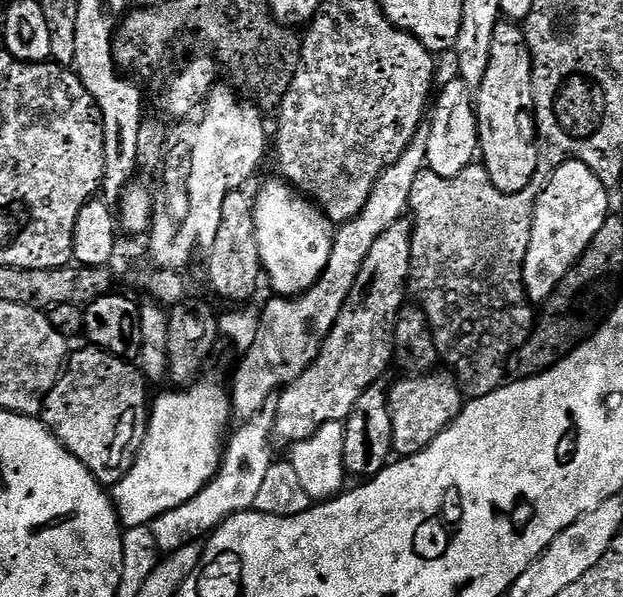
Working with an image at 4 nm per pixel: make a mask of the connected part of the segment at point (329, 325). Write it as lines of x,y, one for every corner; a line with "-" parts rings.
420,126
401,158
386,168
381,178
377,178
369,194
369,202
365,202
365,210
361,210
361,214
357,214
357,218
349,223
338,225
331,242
329,262
319,275
319,281
300,296
271,298
264,306
263,313
258,313
259,329
253,346
248,352
242,353
243,361
235,372
235,381
229,384
231,407
240,421
250,419
264,405
269,394
292,384
317,358
329,330
333,330
333,322
337,322
337,314
341,314
341,306
345,306
353,290
353,282
357,282
365,254
369,254
373,242
377,242
377,238
381,238
381,234
385,234
385,230
408,211
413,181
419,172
427,168
430,133
430,127

